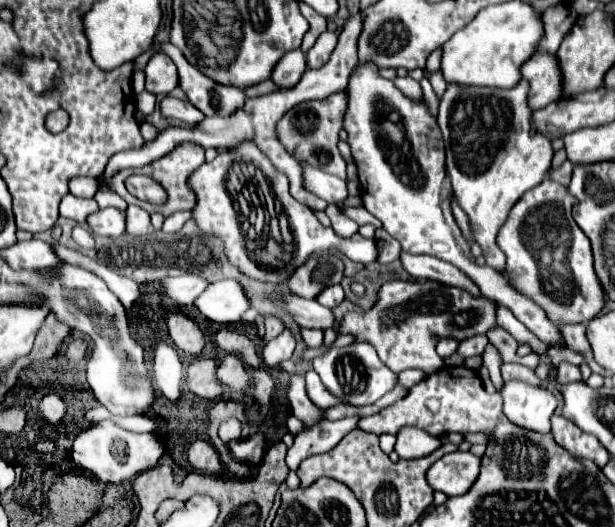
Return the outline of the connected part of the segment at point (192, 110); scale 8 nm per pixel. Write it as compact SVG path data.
M164 97L160 101L160 111L162 111L162 117L174 117L188 125L194 125L204 119L204 115L200 111L196 111L196 107L192 107L192 103L180 101L176 97Z

